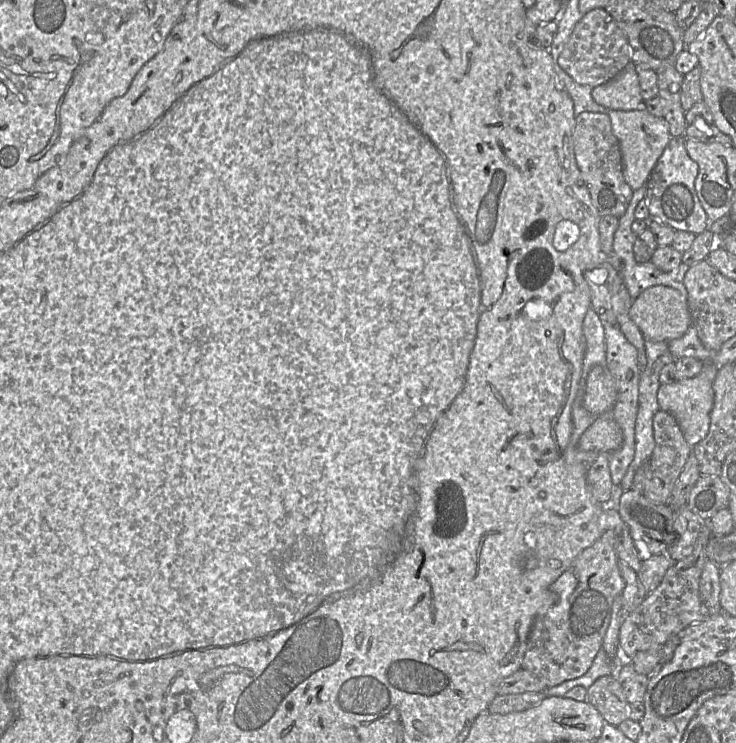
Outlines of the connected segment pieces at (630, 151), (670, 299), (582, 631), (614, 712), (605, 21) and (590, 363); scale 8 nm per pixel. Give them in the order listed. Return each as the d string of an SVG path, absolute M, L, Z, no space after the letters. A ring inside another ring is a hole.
M645 109L607 110L606 114L610 118L612 132L619 142L625 181L634 191L646 186L651 172L672 137L668 122Z
M653 286L633 300L629 317L639 328L645 340L668 342L682 337L692 325L686 298L668 286Z
M607 531L573 560L569 568L550 586L557 597L556 603L544 614L537 616L530 629L522 669L534 674L548 688L583 676L602 647L611 621L613 602L615 598L621 597L625 588L618 567L619 557L613 548L615 540L615 532Z
M616 675L598 678L587 689L586 702L592 704L608 724L617 727L629 719L631 704Z
M595 8L582 16L558 58L559 66L574 81L591 88L615 78L630 61L628 40L604 8Z
M588 310L584 322L583 333L586 340L586 351L583 360L583 378L596 365L606 365L606 344L603 324L597 313Z

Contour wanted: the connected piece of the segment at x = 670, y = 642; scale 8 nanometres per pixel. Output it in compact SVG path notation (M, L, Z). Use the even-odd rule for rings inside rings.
M672 635L665 643L657 647L637 652L631 659L631 664L637 673L651 677L673 658L679 644L679 635Z

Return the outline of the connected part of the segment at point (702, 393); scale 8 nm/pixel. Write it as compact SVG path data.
M707 364L699 375L693 378L675 380L671 384L661 384L658 389L657 398L660 409L670 413L677 420L690 447L695 446L708 434L710 414L714 405L713 383L718 369L715 364Z

